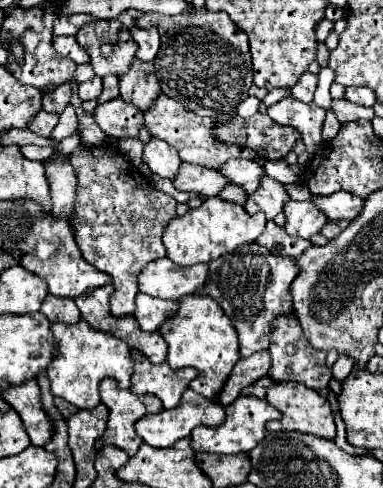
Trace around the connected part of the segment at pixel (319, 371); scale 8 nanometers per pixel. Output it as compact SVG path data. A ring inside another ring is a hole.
M280 316L274 320L274 326L272 326L272 334L270 334L270 348L268 348L270 356L272 356L272 368L268 372L270 378L274 378L276 382L300 382L316 392L328 388L328 382L332 378L332 372L326 368L324 360L326 360L326 354L314 350L308 340L304 338L304 332L298 324L296 318L292 316Z

